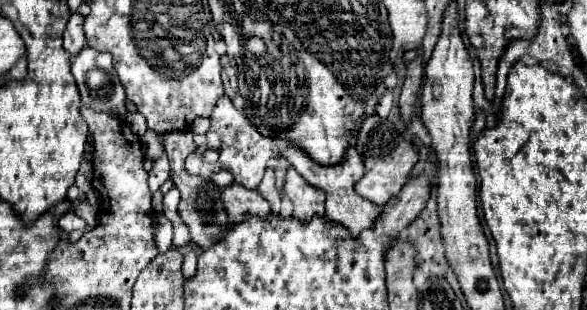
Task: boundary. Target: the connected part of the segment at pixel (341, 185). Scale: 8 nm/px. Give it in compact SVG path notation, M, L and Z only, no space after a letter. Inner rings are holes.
M288 145L288 149L284 151L284 157L294 165L294 169L312 185L312 187L318 187L326 193L326 219L332 221L332 223L338 223L342 227L346 227L350 231L350 235L356 239L360 235L360 231L364 229L370 229L374 227L376 219L380 217L380 211L382 207L360 197L356 191L354 191L354 185L364 177L364 163L362 163L362 157L360 153L352 147L348 149L346 153L346 159L336 165L336 167L322 167L322 165L316 165L314 161L308 159L306 153L302 153L296 145Z

